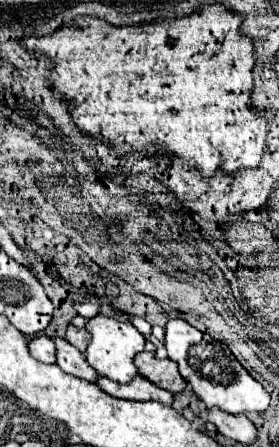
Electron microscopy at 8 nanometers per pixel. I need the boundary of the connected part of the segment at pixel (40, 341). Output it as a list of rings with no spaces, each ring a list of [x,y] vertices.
[[[36,335],[34,339],[28,341],[28,351],[34,359],[42,363],[54,363],[56,361],[56,349],[54,343],[46,335]]]

